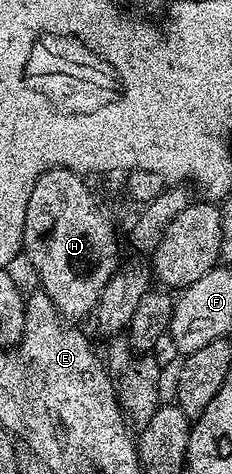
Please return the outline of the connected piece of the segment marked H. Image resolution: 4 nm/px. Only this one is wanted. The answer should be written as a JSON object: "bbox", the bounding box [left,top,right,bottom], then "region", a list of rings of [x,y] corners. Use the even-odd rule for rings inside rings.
{"bbox":[22,167,121,321],"region":[[[64,167],[49,169],[33,185],[33,193],[29,193],[29,205],[25,209],[22,249],[31,247],[31,255],[35,255],[39,271],[43,271],[43,283],[47,283],[47,291],[55,295],[57,306],[62,308],[64,320],[79,321],[75,319],[83,319],[90,311],[92,314],[98,308],[103,290],[121,266],[115,232],[117,227],[107,224],[99,207],[92,202],[91,195],[84,191],[75,175]]]}

